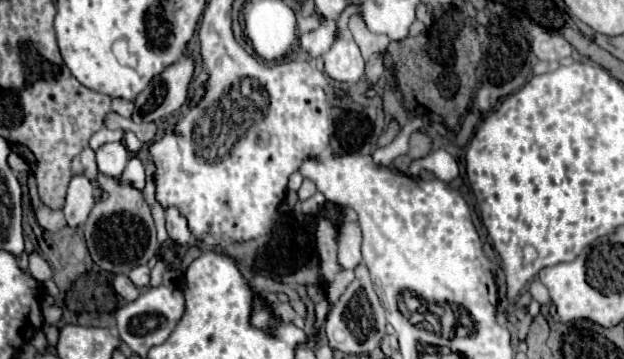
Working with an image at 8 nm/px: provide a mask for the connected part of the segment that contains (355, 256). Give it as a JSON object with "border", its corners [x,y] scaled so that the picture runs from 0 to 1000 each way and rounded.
{"border":[[[553,616],[543,638],[543,733],[553,749],[569,749],[579,733],[579,632],[572,616]]]}

